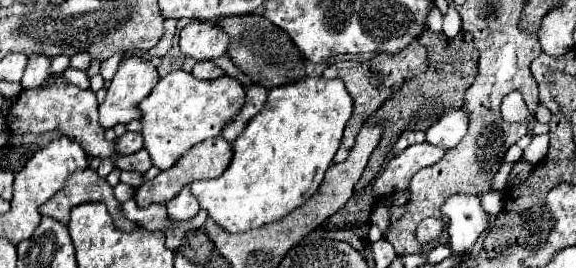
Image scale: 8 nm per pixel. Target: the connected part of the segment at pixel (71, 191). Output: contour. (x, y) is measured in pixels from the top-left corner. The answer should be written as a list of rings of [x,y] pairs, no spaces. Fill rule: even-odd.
[[[93,168],[87,170],[75,170],[69,176],[69,182],[45,204],[41,206],[41,214],[55,218],[57,222],[67,224],[69,222],[69,210],[79,204],[87,202],[103,202],[113,218],[113,224],[117,230],[139,230],[143,226],[129,222],[121,210],[121,204],[113,196],[113,188],[107,184],[105,178],[97,176]]]

